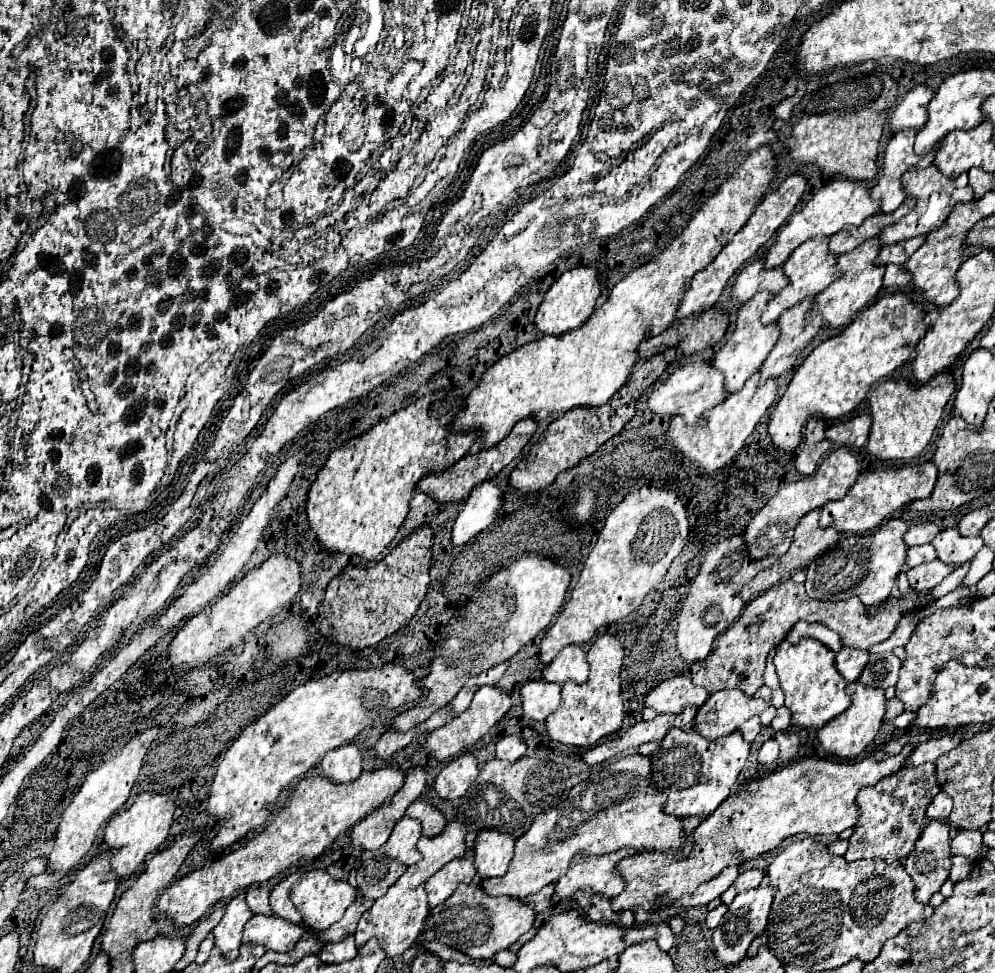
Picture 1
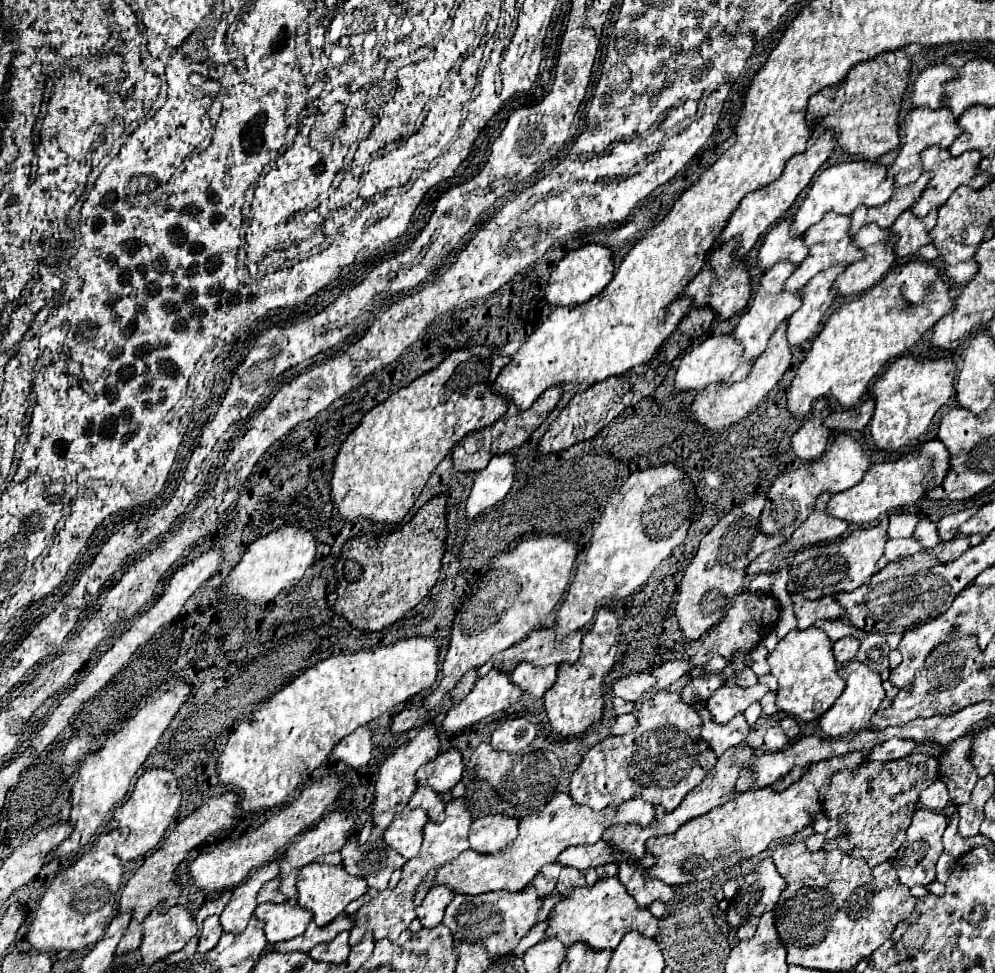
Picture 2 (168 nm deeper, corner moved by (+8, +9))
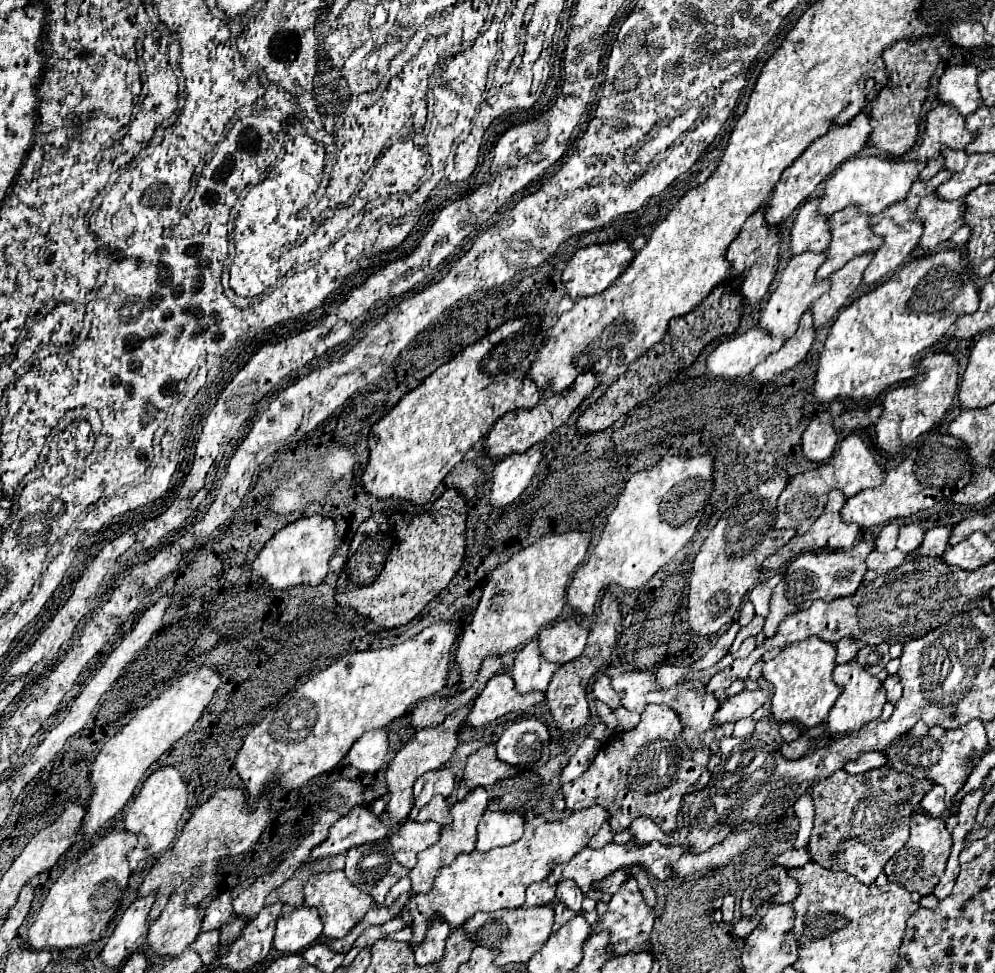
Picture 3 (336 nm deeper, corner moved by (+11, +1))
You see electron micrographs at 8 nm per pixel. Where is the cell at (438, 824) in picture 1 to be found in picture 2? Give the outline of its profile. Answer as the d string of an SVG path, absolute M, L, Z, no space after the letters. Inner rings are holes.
M421 786L417 788L417 792L411 796L409 800L409 808L423 808L429 816L431 822L439 822L443 820L445 812L443 812L443 800L437 796L437 792L433 792L431 788L427 786Z

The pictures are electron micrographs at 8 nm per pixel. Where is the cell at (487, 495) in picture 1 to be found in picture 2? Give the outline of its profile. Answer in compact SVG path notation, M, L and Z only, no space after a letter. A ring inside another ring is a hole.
M501 454L495 456L487 468L475 474L473 488L469 492L467 504L465 504L465 514L467 518L475 518L483 510L495 506L511 488L513 484L513 456L511 454Z

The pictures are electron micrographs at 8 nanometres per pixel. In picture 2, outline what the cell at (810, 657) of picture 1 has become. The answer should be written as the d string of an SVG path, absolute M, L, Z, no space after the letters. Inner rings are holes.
M811 626L807 630L791 630L785 638L779 640L777 648L767 656L771 674L779 680L779 710L801 720L817 720L835 704L845 688L845 680L837 674L837 664L831 648L831 640L817 626Z

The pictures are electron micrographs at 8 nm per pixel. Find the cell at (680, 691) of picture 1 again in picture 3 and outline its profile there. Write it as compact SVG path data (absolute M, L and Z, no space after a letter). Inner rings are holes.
M602 674L602 676L596 678L596 682L592 686L592 694L594 694L594 698L602 700L604 704L608 704L612 710L620 706L620 694L612 688L610 678L606 674Z

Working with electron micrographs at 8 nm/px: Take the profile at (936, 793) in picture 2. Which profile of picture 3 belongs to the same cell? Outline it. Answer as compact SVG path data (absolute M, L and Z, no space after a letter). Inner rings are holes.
M934 786L926 796L924 800L920 802L924 812L930 814L930 816L940 816L944 810L946 810L946 804L944 804L944 786Z

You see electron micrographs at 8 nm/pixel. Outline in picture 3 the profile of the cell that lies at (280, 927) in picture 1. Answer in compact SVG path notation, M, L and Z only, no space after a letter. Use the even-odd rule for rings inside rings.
M284 906L276 924L274 948L282 954L298 954L322 936L322 920L316 908Z

